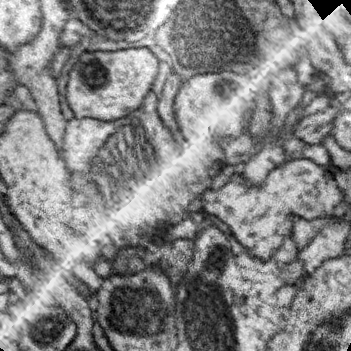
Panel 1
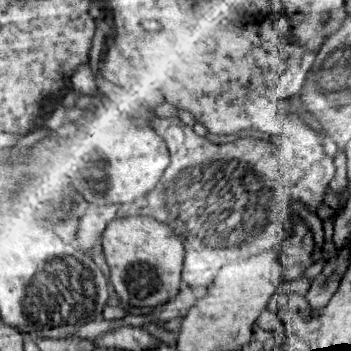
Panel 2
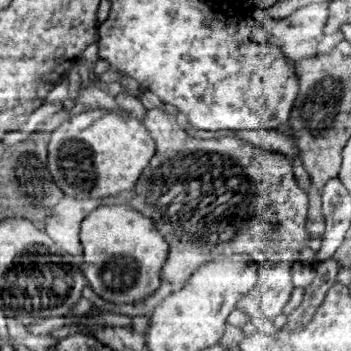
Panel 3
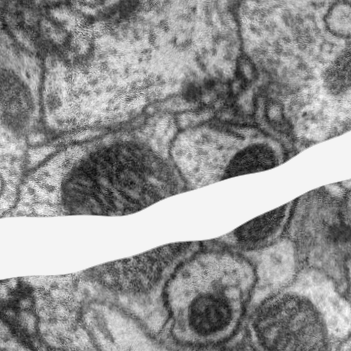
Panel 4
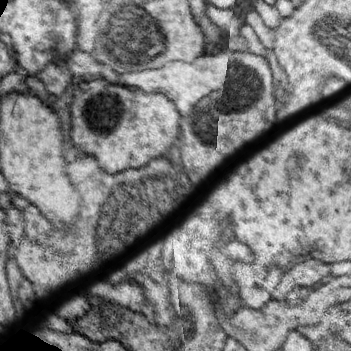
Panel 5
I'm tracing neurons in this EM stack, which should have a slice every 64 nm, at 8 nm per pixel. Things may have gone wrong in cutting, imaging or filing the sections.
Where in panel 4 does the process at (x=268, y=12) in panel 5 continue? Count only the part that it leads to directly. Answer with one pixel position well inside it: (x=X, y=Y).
(x=333, y=189)

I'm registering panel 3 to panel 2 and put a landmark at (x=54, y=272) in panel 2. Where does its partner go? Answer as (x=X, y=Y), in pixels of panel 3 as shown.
(x=32, y=260)

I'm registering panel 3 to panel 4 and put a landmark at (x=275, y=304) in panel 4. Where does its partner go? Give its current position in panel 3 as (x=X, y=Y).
(x=56, y=257)

